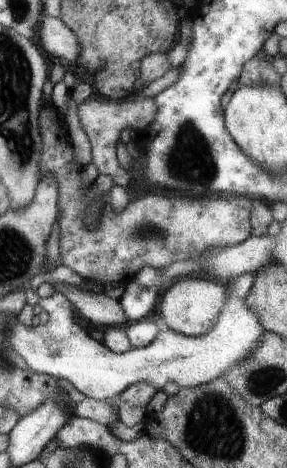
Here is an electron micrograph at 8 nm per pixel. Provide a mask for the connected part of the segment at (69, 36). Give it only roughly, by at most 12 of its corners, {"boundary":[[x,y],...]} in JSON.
{"boundary":[[60,19],[40,24],[42,48],[53,57],[77,62],[82,46]]}

